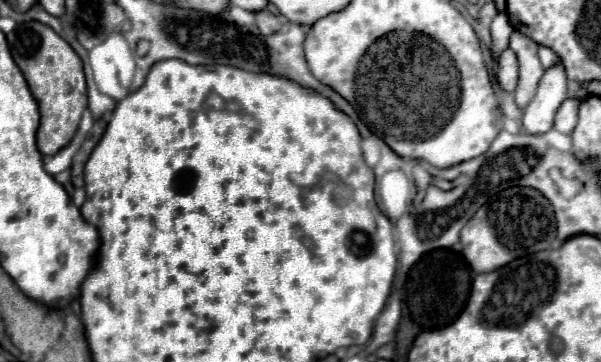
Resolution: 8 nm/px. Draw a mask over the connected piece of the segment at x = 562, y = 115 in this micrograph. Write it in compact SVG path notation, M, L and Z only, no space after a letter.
M568 98L562 102L562 106L556 112L556 120L554 120L554 128L558 132L564 132L564 134L572 132L572 128L576 126L576 120L578 120L578 106L580 106L580 102L576 98Z

